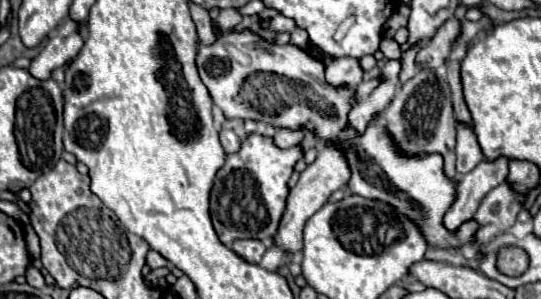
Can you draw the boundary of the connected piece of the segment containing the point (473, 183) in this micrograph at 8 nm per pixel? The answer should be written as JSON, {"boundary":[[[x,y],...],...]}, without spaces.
{"boundary":[[[500,157],[494,161],[482,159],[470,173],[458,175],[458,193],[456,201],[450,207],[450,211],[444,217],[444,225],[454,231],[464,221],[472,219],[478,205],[482,203],[484,195],[488,195],[490,189],[500,185],[508,177],[508,159]]]}

